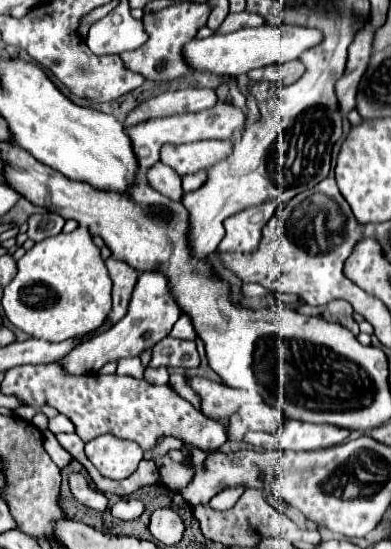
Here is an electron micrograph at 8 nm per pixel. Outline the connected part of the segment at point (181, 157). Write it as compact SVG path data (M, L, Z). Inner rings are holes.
M197 141L179 147L163 147L161 161L177 171L177 175L197 173L199 169L209 169L217 161L225 159L231 151L231 141Z

